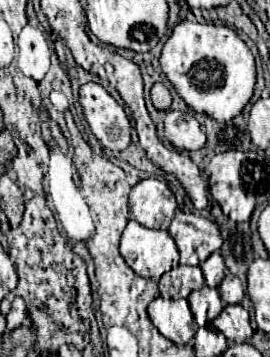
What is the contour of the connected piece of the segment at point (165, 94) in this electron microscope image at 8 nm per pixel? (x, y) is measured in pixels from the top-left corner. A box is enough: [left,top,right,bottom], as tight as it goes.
[151,82,171,110]

